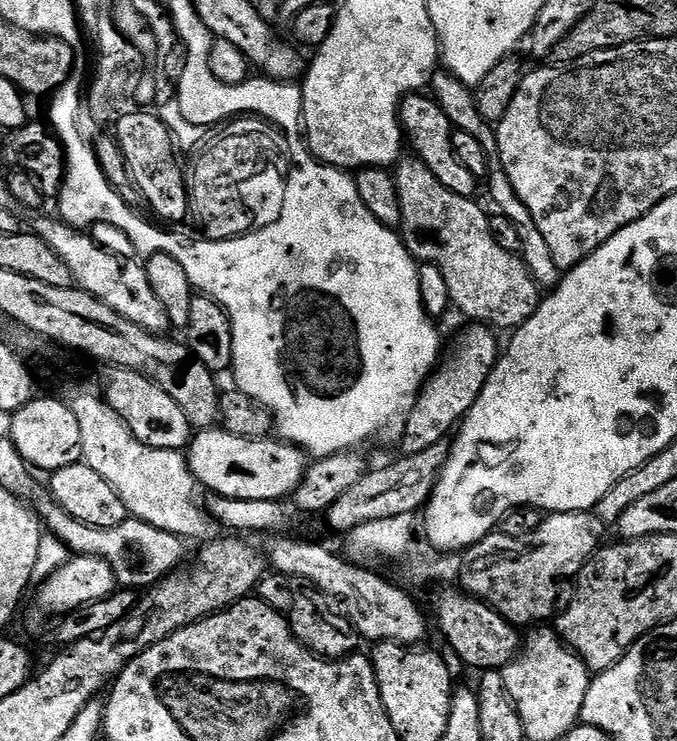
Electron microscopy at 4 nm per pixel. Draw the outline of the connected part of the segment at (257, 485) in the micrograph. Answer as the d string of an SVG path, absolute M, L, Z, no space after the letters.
M201 428L193 435L192 443L186 449L188 469L194 474L197 485L201 489L209 488L209 493L225 496L231 500L284 500L291 497L298 485L304 481L310 463L303 448L287 443L279 438L259 440L258 438L242 438L238 434L230 434L227 428Z

